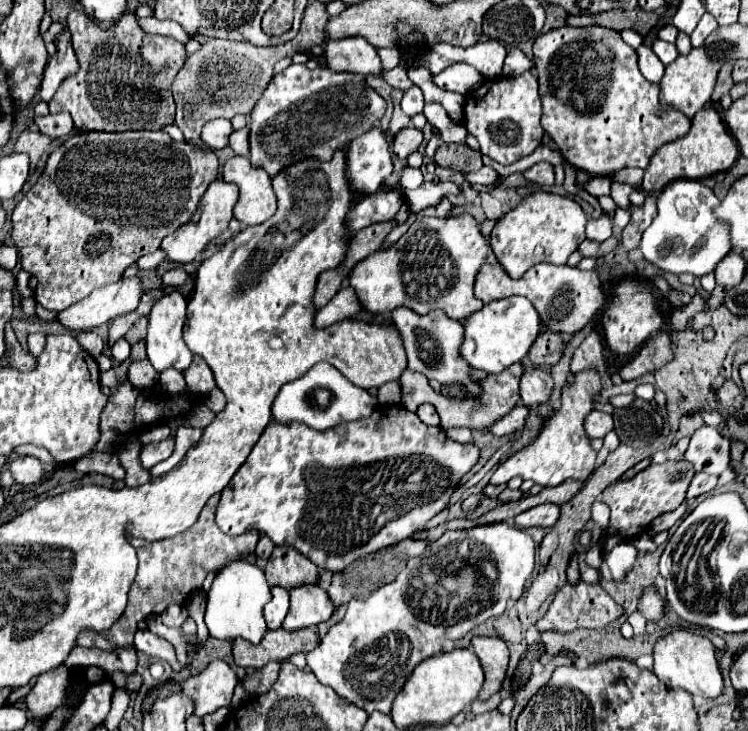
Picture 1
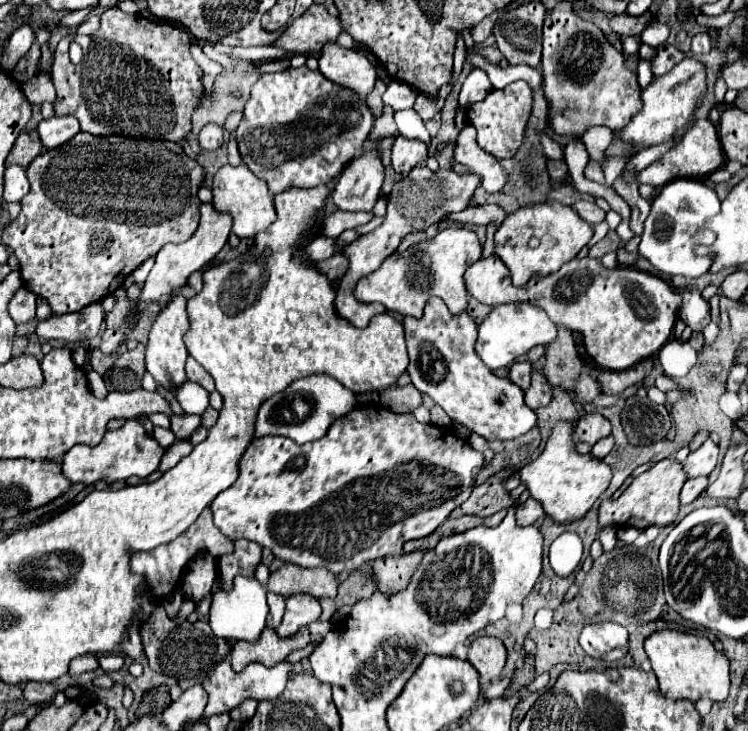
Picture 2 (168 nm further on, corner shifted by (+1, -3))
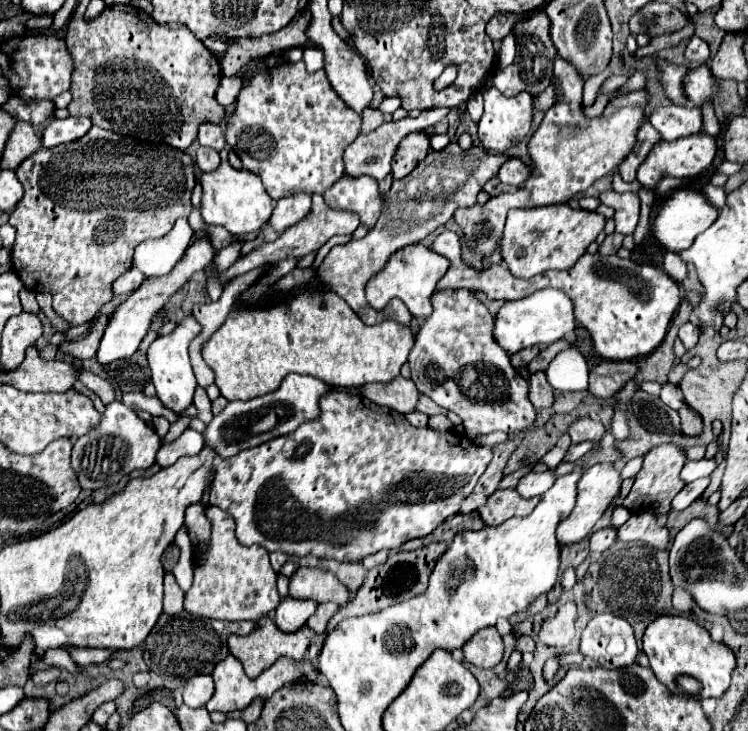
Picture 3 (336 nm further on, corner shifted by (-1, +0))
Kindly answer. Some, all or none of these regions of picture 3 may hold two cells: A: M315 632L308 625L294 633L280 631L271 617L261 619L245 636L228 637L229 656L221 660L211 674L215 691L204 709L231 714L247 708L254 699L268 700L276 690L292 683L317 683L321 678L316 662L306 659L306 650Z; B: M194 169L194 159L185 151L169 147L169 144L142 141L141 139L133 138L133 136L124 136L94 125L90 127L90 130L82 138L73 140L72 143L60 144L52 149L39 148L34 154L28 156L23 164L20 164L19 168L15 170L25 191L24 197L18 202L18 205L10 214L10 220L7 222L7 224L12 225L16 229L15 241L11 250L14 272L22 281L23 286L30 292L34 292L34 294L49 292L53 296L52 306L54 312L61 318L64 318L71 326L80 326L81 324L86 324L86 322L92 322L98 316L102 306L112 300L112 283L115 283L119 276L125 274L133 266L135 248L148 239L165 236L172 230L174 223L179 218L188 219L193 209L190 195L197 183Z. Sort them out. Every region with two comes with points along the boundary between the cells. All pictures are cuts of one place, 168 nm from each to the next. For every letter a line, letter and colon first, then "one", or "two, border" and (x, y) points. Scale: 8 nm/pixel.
A: two, border (229, 654), (238, 660), (249, 677), (256, 677), (283, 656), (305, 658)
B: one

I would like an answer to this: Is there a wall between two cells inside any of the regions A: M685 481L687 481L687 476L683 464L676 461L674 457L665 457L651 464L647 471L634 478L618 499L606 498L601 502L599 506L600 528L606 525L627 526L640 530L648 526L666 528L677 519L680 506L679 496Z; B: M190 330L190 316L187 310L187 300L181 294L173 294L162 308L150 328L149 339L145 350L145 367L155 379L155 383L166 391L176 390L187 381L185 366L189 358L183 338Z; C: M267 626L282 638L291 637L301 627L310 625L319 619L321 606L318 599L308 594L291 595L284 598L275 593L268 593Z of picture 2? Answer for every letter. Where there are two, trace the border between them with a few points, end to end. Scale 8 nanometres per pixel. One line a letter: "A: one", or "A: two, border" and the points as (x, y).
A: one
B: one
C: two, border (285, 598), (283, 614), (277, 625), (273, 628)

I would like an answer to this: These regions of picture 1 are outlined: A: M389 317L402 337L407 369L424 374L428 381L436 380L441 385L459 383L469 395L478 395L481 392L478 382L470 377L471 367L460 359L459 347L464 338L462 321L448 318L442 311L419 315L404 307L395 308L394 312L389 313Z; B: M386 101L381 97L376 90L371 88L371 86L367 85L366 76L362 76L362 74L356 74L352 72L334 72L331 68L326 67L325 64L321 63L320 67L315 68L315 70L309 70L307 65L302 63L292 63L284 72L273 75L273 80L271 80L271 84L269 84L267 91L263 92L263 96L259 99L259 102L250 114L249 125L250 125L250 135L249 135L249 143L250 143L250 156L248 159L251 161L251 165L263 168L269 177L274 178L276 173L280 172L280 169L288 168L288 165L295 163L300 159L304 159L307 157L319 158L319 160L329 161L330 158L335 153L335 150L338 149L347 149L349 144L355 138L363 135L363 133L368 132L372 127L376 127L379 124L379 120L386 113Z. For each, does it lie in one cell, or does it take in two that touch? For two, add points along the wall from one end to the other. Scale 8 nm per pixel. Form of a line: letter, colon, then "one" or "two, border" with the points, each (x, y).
A: one
B: one

